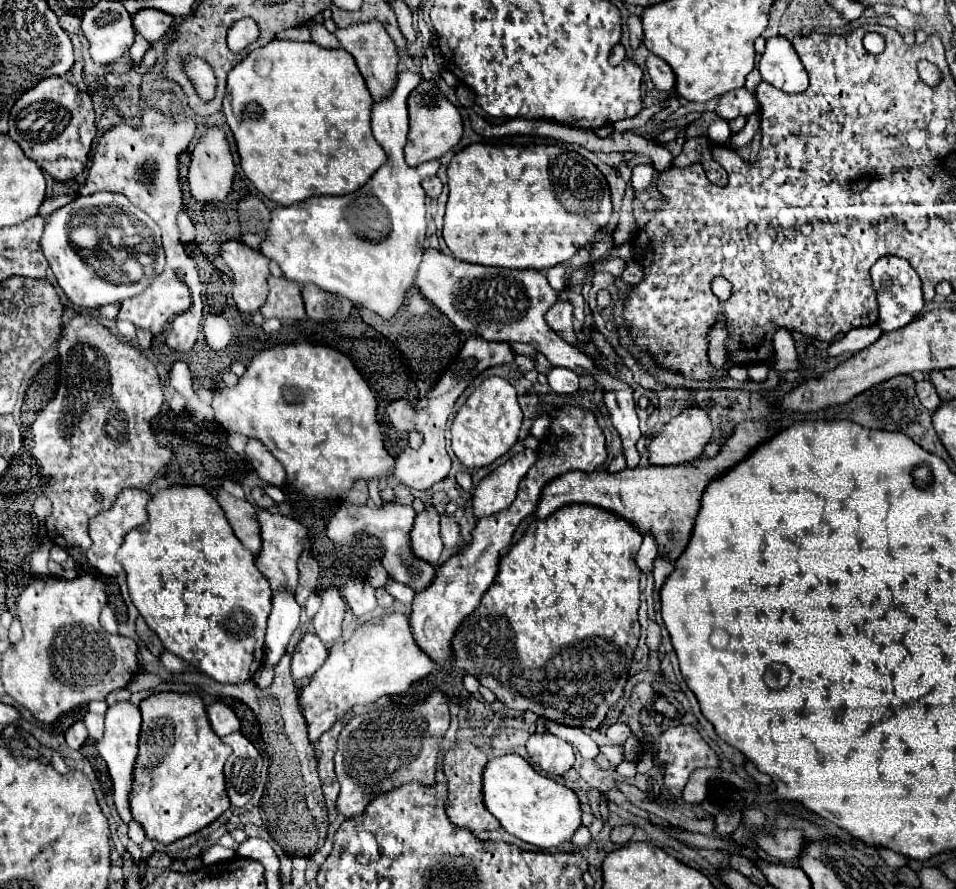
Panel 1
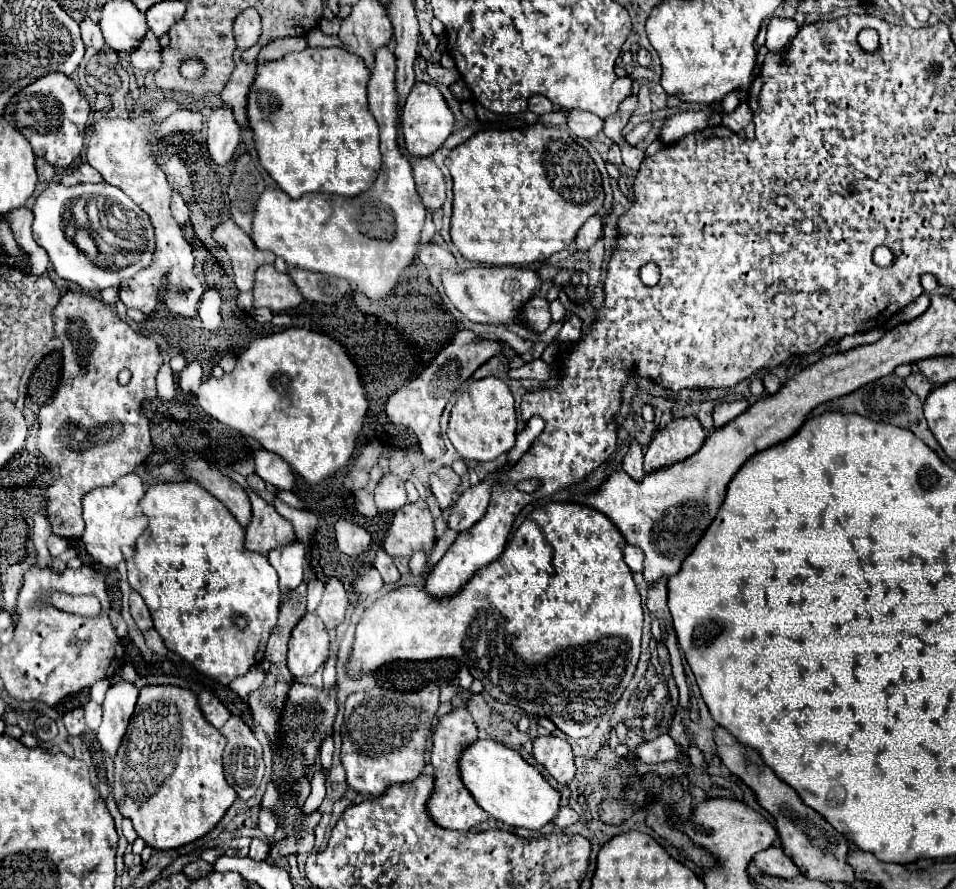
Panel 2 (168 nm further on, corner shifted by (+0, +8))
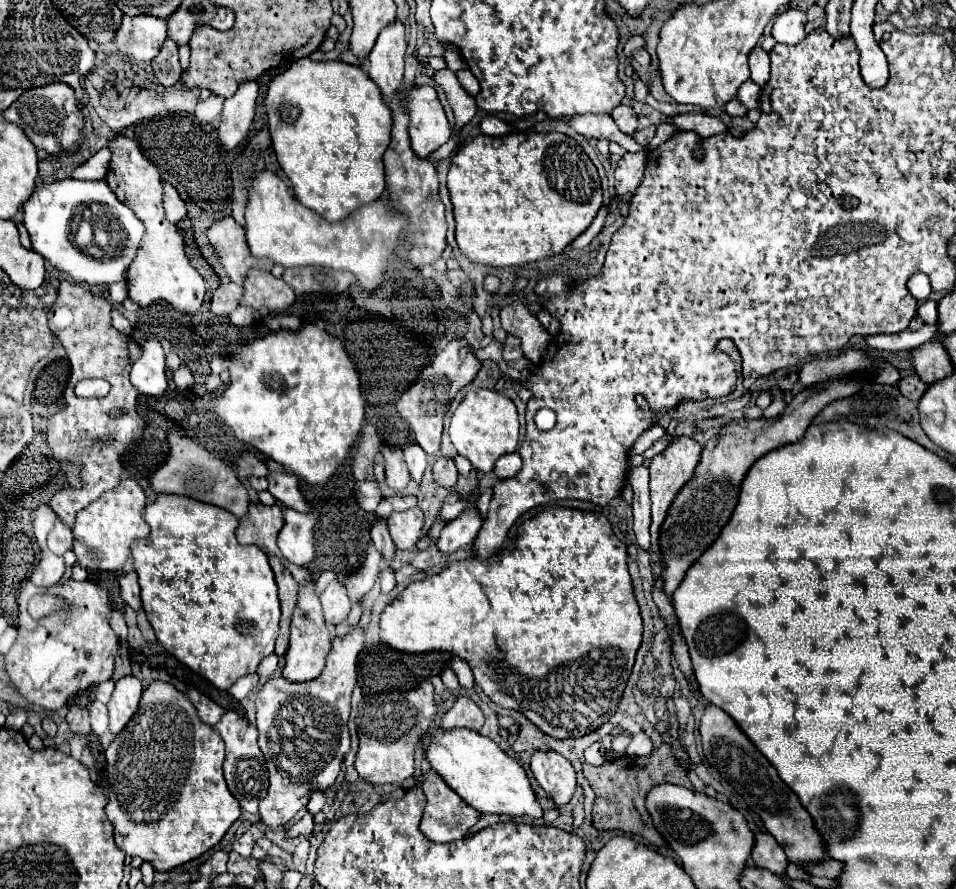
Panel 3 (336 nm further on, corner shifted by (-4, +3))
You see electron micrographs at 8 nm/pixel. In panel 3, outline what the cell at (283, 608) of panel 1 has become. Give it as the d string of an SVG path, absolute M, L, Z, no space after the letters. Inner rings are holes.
M292 508L284 510L284 528L278 534L278 548L282 556L296 564L306 566L314 560L314 526L320 518L316 510L294 512Z

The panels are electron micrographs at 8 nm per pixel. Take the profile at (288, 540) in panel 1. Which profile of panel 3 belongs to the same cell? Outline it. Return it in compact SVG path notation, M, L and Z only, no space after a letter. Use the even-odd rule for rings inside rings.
M252 502L248 516L240 518L240 526L236 530L236 538L240 544L258 546L264 552L278 554L276 538L282 530L284 516L280 506L266 506L260 502Z

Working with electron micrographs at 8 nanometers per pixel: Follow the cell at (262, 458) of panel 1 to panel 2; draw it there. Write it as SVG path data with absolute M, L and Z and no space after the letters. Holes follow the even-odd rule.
M262 449L254 453L254 459L256 459L256 475L260 475L266 483L270 483L278 491L292 491L294 475L290 471L290 465L282 457Z

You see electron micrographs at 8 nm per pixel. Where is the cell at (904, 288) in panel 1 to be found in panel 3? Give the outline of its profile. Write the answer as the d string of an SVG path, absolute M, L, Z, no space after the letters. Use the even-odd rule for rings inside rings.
M928 300L926 304L918 306L918 316L924 320L924 324L936 324L938 320L938 310L936 310L936 302Z

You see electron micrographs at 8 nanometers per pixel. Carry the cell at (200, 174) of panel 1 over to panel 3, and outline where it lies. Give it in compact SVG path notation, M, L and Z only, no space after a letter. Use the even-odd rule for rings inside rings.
M250 80L242 82L238 92L224 100L218 138L226 150L236 148L246 138L254 118L256 96L258 96L258 84Z

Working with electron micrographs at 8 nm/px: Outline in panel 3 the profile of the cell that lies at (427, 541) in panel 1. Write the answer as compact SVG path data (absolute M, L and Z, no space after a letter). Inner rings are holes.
M412 508L406 512L394 512L388 518L390 536L400 550L414 550L420 538L420 530L424 526L424 514L420 508Z

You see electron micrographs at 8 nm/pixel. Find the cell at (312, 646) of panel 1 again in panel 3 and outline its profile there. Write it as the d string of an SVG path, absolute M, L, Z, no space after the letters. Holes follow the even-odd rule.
M314 582L300 586L300 596L298 596L298 606L292 616L292 632L290 632L290 646L286 652L286 664L282 670L282 676L290 682L306 682L314 680L324 664L326 664L326 652L332 648L332 638L328 628L324 626L324 616L322 616L322 606L318 596L314 594Z

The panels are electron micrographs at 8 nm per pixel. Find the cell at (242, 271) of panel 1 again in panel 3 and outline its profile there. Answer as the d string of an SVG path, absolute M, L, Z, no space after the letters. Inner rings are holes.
M224 218L208 228L208 240L220 256L228 276L232 282L242 286L242 280L250 268L258 270L272 270L272 260L260 260L250 256L244 228L234 222L234 218Z

